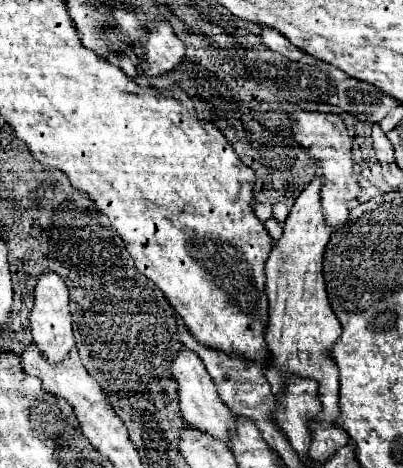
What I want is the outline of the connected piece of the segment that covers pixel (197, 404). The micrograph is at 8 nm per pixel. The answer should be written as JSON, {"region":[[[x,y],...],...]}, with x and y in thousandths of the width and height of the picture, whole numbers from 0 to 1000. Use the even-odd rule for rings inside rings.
{"region":[[[457,744],[442,752],[442,761],[427,774],[427,799],[442,821],[437,833],[442,833],[442,868],[447,868],[452,893],[467,906],[481,906],[486,915],[531,923],[531,932],[551,932],[551,940],[571,949],[571,915],[581,910],[581,885],[551,855],[541,855],[541,838],[531,838],[531,812],[511,803],[511,786],[501,769],[476,748]]]}

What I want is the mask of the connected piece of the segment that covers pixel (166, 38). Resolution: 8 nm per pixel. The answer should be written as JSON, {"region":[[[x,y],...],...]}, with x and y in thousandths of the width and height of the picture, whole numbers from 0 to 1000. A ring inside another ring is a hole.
{"region":[[[377,47],[372,81],[337,98],[337,120],[357,141],[362,162],[397,162],[437,150],[457,132],[462,98],[432,73],[427,56],[407,47]]]}

